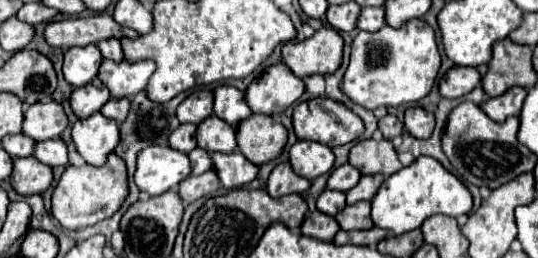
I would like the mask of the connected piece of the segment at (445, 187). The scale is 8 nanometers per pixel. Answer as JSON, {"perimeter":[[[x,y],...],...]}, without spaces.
{"perimeter":[[[418,157],[412,165],[402,167],[382,183],[378,195],[374,195],[372,199],[372,221],[380,229],[386,229],[394,235],[402,235],[412,229],[418,229],[420,223],[432,215],[440,213],[448,217],[458,217],[470,213],[470,209],[472,195],[464,187],[464,183],[456,179],[450,171],[446,171],[436,159]]]}

